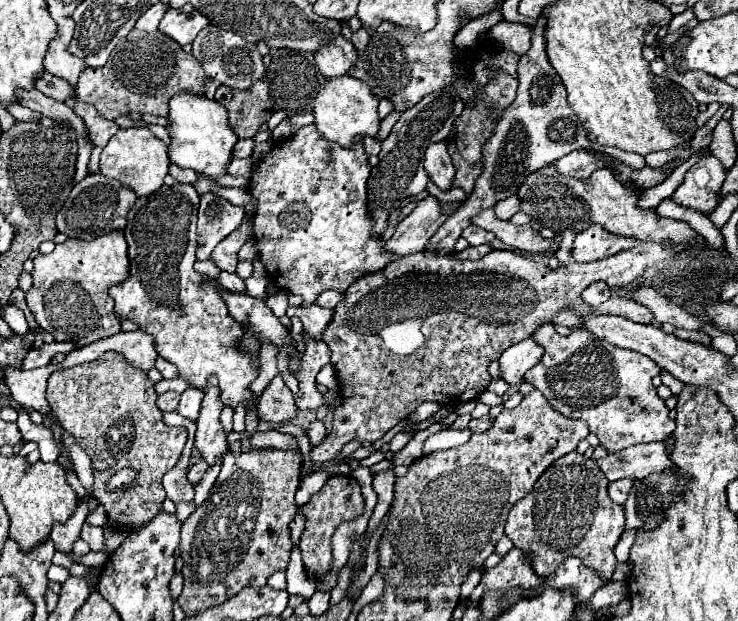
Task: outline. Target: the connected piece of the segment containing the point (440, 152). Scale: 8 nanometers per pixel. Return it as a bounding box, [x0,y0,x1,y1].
[425,143,455,191]

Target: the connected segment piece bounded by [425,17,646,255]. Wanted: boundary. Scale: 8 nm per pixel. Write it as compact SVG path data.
M543 17L537 19L537 27L531 37L531 49L527 55L519 59L519 89L515 101L501 113L491 137L483 145L483 171L475 181L475 189L471 197L463 203L459 211L455 211L427 241L425 251L431 249L439 255L449 255L453 245L461 237L461 231L469 227L469 219L475 217L479 211L493 207L497 201L503 201L515 195L523 183L523 179L547 165L555 159L575 151L575 149L593 149L597 153L605 153L619 159L633 169L646 166L645 159L636 153L626 152L616 147L597 145L587 139L585 127L581 125L579 117L567 103L567 91L551 67L547 63L547 53L543 47Z

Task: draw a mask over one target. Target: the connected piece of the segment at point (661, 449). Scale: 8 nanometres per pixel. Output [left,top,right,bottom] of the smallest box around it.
[597,443,671,481]

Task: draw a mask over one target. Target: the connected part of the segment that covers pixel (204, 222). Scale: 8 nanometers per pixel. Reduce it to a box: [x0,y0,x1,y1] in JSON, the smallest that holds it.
[197,193,243,259]

